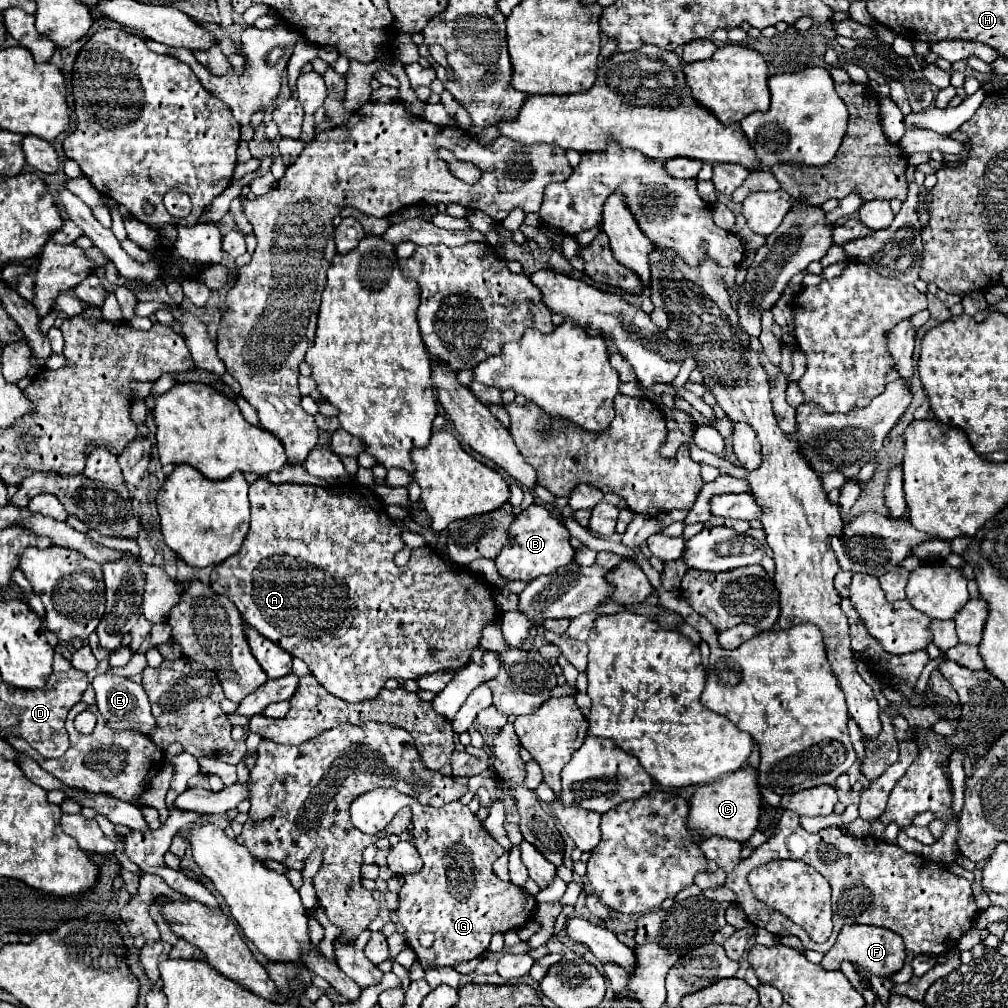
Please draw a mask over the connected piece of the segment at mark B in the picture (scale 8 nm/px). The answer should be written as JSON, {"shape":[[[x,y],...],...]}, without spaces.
{"shape":[[[531,504],[527,510],[515,516],[509,528],[509,536],[511,536],[511,546],[505,544],[505,548],[501,548],[499,556],[493,560],[499,574],[505,580],[533,582],[543,574],[551,574],[557,568],[567,566],[575,556],[575,550],[569,544],[569,536],[571,536],[569,530],[563,526],[559,518],[555,518],[545,506],[539,504]]]}

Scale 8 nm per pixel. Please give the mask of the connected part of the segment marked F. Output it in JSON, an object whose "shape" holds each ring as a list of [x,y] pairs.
{"shape":[[[845,926],[841,928],[835,946],[823,956],[821,966],[827,970],[839,970],[841,962],[851,962],[857,964],[859,976],[861,978],[871,978],[871,976],[893,976],[899,972],[905,964],[905,946],[901,936],[887,928],[877,928],[877,926]]]}

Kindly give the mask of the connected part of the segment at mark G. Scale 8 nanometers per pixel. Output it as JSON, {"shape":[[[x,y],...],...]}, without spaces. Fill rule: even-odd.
{"shape":[[[377,788],[373,792],[367,792],[359,796],[351,804],[351,820],[353,824],[367,834],[377,834],[377,830],[383,830],[390,821],[392,816],[405,806],[411,808],[411,836],[415,838],[413,846],[417,848],[423,868],[415,874],[405,874],[405,884],[399,892],[399,908],[397,916],[399,922],[407,930],[407,940],[411,950],[417,954],[417,960],[421,966],[437,964],[437,966],[455,966],[459,962],[467,962],[473,958],[479,958],[487,946],[489,940],[495,932],[507,932],[507,930],[519,930],[523,928],[535,910],[535,898],[527,894],[527,890],[503,882],[499,876],[493,872],[493,862],[503,854],[501,844],[483,828],[479,818],[469,810],[469,806],[463,806],[461,802],[451,802],[441,808],[433,806],[421,806],[417,800],[405,794],[399,794],[395,788]],[[421,932],[433,932],[435,942],[431,948],[423,948],[419,944],[419,934]]]}

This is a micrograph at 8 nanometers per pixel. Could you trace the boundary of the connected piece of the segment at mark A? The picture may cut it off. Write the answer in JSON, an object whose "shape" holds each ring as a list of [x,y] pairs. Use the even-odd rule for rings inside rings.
{"shape":[[[259,478],[257,482],[253,482],[249,486],[249,500],[251,500],[251,528],[245,536],[245,542],[237,554],[233,554],[231,558],[227,558],[225,562],[221,562],[219,566],[213,568],[211,588],[213,588],[213,592],[223,594],[229,600],[233,600],[233,604],[237,606],[237,610],[241,612],[243,620],[249,626],[253,626],[257,632],[261,632],[271,642],[279,644],[291,656],[301,658],[309,666],[311,674],[327,688],[327,692],[345,700],[345,702],[361,702],[361,700],[375,698],[389,678],[419,680],[421,676],[433,674],[437,670],[463,668],[471,660],[471,650],[479,644],[483,626],[499,620],[499,612],[493,602],[493,588],[487,582],[483,584],[483,580],[479,576],[473,576],[469,568],[459,568],[459,566],[449,568],[435,548],[429,548],[429,546],[415,548],[411,552],[411,560],[403,568],[397,568],[393,562],[393,556],[405,546],[401,532],[399,532],[397,524],[393,520],[389,520],[389,514],[385,514],[385,506],[379,500],[379,496],[371,488],[367,488],[359,482],[343,482],[337,486],[321,488],[321,486],[291,484],[291,482],[273,484],[267,478]],[[433,648],[437,650],[435,656],[431,654]]]}

